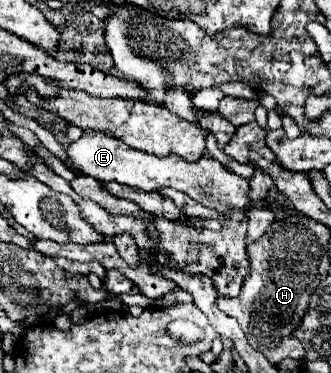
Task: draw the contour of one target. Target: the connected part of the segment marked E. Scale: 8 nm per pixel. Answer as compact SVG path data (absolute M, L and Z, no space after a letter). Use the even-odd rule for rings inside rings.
M84 132L80 140L70 142L66 146L66 154L68 154L70 170L74 174L92 176L98 182L114 180L118 184L124 184L130 188L140 188L146 192L158 190L162 186L172 186L172 188L188 194L196 202L204 204L206 208L220 210L220 212L244 210L248 206L248 190L250 190L248 180L226 170L214 158L210 158L210 160L200 158L198 162L188 162L188 160L182 160L180 156L174 156L174 154L154 156L154 154L136 150L106 132ZM218 172L220 172L220 178L218 178Z

